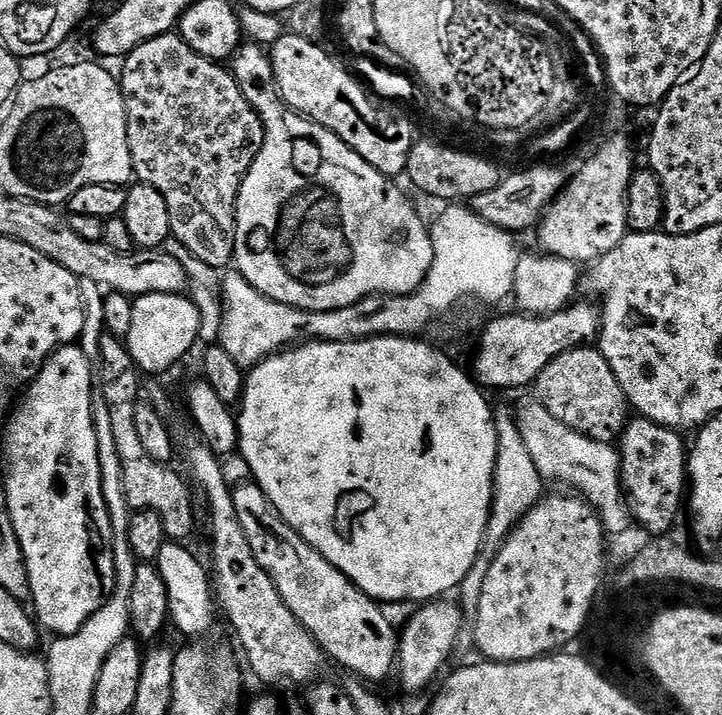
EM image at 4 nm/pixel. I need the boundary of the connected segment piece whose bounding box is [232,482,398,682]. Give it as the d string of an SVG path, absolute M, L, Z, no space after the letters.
M247 483L233 487L234 510L258 566L270 574L282 602L290 606L290 614L306 626L329 661L337 660L361 681L384 680L391 672L393 675L398 664L398 632L392 629L385 609L311 548L274 510L270 498L256 483Z

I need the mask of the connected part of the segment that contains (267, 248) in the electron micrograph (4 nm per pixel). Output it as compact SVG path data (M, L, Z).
M255 42L245 43L231 61L230 71L235 76L246 102L250 102L250 106L258 113L260 121L264 124L264 145L258 158L254 158L254 166L250 166L250 170L242 182L236 203L235 271L244 275L246 282L250 282L250 286L254 286L254 290L266 294L266 298L270 298L274 302L319 312L342 310L342 306L354 306L359 300L365 300L368 296L408 296L411 292L416 292L432 268L434 246L429 225L427 223L424 225L424 220L416 213L415 206L402 193L396 192L395 186L392 185L395 183L389 177L374 170L374 166L370 166L370 162L366 162L358 153L350 150L350 146L346 146L346 142L342 142L321 124L315 124L313 120L301 116L299 112L293 112L285 104L284 99L276 91L271 55L261 45Z

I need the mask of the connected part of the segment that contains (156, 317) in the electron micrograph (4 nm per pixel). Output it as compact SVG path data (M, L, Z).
M146 294L132 300L133 313L126 343L141 373L156 376L168 372L188 351L197 346L199 336L199 310L187 294Z

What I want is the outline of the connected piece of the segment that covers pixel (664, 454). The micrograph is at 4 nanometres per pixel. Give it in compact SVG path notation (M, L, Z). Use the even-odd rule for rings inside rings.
M643 418L629 419L625 423L618 441L620 453L620 488L624 491L624 503L637 525L641 524L653 537L660 538L672 528L676 514L686 500L686 440L675 428L663 428Z

